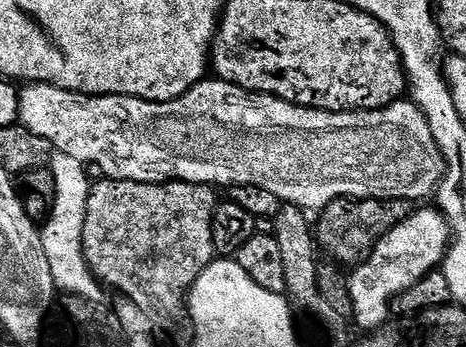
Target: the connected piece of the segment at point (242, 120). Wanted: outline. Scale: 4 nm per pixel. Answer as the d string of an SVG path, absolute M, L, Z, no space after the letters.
M208 77L197 84L189 93L177 97L168 103L150 103L137 97L128 95L78 95L76 91L65 91L60 87L32 83L24 86L19 92L19 123L26 127L29 133L37 133L37 137L45 137L55 151L69 154L77 161L90 165L92 168L100 167L106 178L111 181L126 181L128 183L206 183L216 188L224 187L256 187L273 193L284 204L292 207L301 207L304 212L318 213L330 203L338 199L427 199L439 190L439 183L443 180L443 155L439 151L437 141L433 141L433 129L429 129L429 121L425 113L416 103L400 101L390 103L376 111L318 111L312 107L298 107L296 103L286 103L272 95L257 95L253 91L246 91L235 83L226 83L218 77Z

